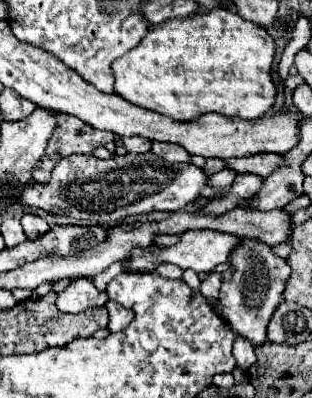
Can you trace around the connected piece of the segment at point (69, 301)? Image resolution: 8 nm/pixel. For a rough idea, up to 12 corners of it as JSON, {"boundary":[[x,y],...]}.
{"boundary":[[77,278],[59,292],[57,308],[77,314],[105,306],[107,292],[91,278]]}

